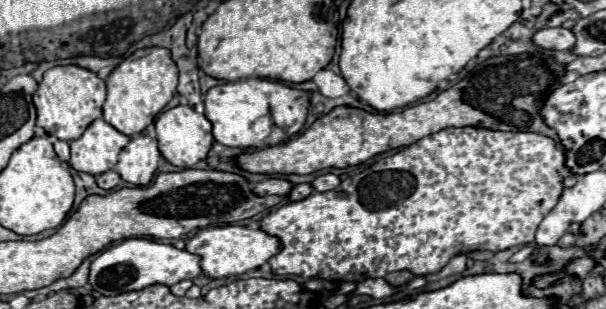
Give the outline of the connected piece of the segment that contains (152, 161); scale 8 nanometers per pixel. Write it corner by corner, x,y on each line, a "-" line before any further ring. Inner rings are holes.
140,135
122,149
114,171
126,183
146,187
158,169
158,161
160,161
158,141
150,139
148,135

